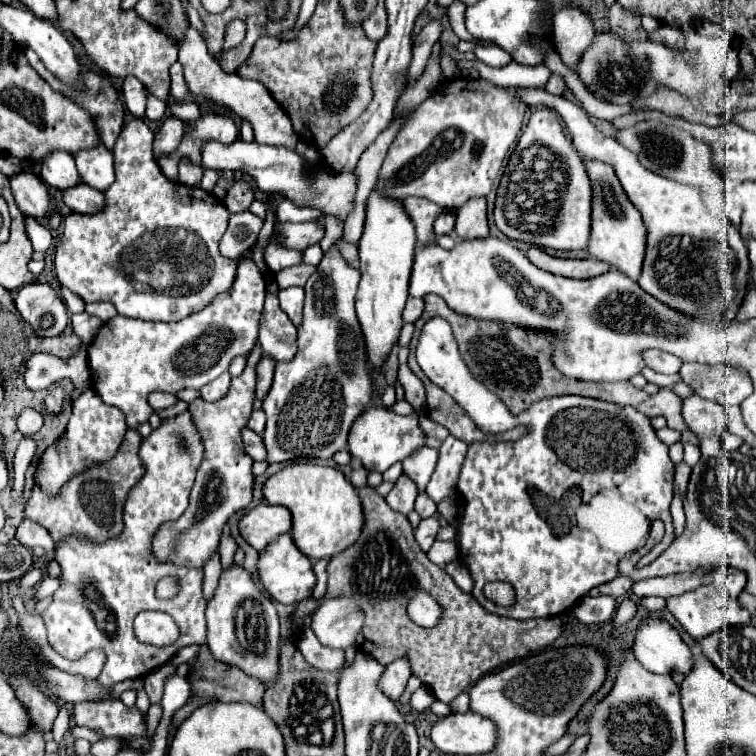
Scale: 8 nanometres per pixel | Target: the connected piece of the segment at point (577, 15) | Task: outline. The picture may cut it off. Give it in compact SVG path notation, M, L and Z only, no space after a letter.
M566 6L554 14L554 40L560 48L562 62L572 68L580 52L590 44L594 38L594 22L590 14L576 6Z

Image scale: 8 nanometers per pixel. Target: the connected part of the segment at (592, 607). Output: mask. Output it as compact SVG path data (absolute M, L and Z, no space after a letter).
M586 596L572 608L572 612L584 624L600 624L610 620L616 608L618 608L618 602L614 596L596 596L596 598Z

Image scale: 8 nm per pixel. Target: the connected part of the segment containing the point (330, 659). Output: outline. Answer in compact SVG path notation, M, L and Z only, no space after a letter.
M306 626L298 632L296 646L302 652L304 660L320 670L340 672L340 668L346 662L344 650L336 650L336 648L328 648L324 644L320 644L320 640L314 636L312 628L306 628Z

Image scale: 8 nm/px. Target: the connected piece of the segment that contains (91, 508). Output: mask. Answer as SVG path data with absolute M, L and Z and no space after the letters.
M128 430L120 452L108 464L104 464L104 468L94 468L92 472L84 472L84 476L76 476L76 480L72 480L72 484L68 484L68 488L64 488L56 500L52 500L52 496L44 496L44 492L34 486L26 504L26 518L42 524L52 534L54 544L68 536L86 536L94 544L116 538L124 528L124 500L144 476L144 464L138 456L140 444L140 432Z

